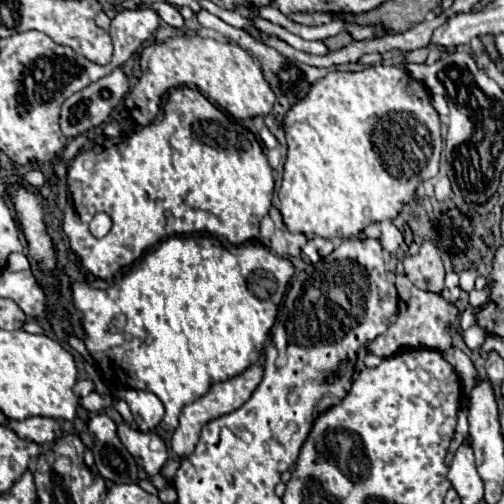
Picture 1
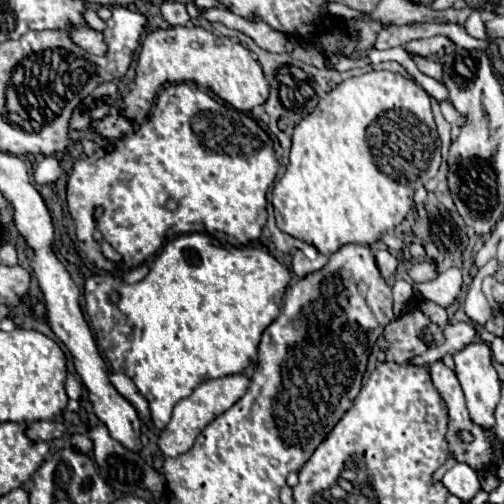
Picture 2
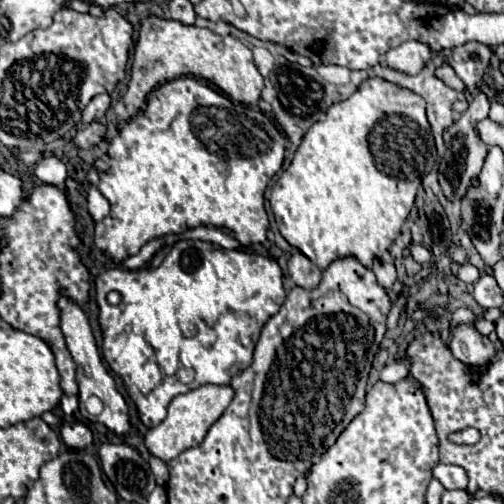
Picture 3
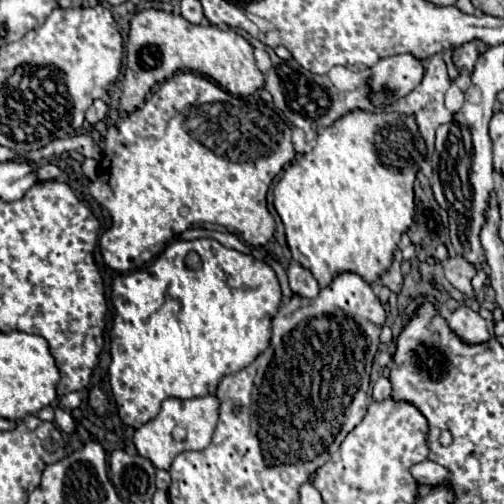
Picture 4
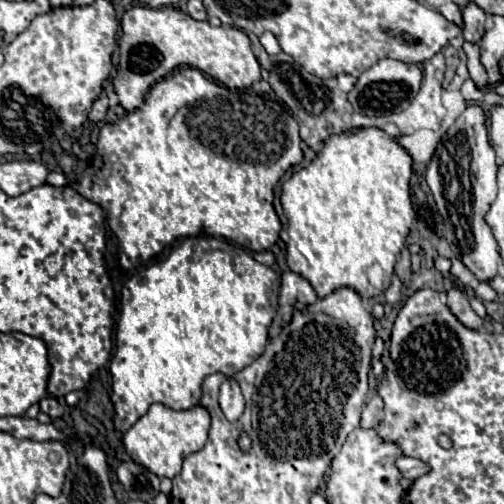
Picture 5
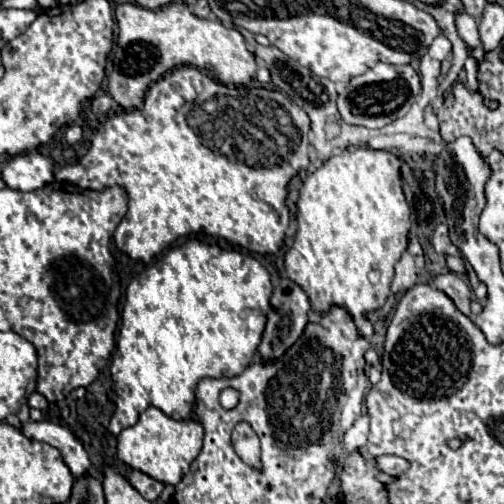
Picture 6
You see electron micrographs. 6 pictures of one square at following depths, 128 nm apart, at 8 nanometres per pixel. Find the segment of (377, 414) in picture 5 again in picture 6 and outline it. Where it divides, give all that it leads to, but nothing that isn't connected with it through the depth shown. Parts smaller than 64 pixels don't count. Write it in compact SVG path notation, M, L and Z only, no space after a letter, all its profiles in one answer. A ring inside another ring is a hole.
M360 416L352 428L346 430L344 438L342 438L342 444L344 444L344 450L348 454L360 450L366 446L366 438L368 438L368 416Z

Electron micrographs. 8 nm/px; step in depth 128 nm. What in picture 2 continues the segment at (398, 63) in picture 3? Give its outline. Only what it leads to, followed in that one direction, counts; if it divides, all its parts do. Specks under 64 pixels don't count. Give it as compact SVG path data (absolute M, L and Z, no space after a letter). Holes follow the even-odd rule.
M432 36L432 38L420 38L420 40L410 40L408 44L404 44L404 50L412 56L422 56L422 58L430 58L436 52L440 52L444 46L452 44L448 38L444 36Z

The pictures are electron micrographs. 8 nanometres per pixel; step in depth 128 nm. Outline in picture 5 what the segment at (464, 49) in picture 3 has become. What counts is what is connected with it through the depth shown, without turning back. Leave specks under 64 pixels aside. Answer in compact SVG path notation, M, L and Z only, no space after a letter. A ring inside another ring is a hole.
M468 2L464 6L464 40L478 42L486 30L486 12L476 6L474 2Z

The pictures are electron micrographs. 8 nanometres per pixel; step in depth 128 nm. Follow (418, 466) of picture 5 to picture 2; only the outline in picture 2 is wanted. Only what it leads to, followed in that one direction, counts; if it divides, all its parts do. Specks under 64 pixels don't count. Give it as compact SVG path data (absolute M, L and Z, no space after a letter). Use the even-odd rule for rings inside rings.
M454 464L446 474L442 484L446 490L460 500L470 500L480 490L480 478L468 464Z

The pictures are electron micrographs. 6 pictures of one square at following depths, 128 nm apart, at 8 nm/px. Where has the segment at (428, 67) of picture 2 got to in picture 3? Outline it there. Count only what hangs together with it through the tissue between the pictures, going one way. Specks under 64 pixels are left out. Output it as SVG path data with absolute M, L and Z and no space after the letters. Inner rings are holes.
M444 64L442 68L440 68L440 72L436 72L436 76L440 76L450 88L454 88L454 90L458 90L458 92L464 92L464 82L456 76L456 72L448 66L448 64Z

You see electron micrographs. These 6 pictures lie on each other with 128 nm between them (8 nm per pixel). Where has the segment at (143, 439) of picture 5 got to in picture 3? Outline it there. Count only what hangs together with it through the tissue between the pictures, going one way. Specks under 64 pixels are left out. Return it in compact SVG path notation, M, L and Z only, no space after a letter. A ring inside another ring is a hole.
M206 384L192 392L176 396L168 406L168 416L158 426L154 426L146 432L144 446L148 448L148 452L152 456L160 458L162 462L168 462L168 460L176 458L182 450L202 444L210 426L222 416L222 412L230 404L232 396L234 396L234 390L230 386L214 386L214 384Z

